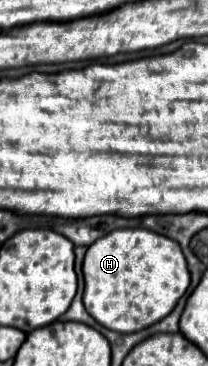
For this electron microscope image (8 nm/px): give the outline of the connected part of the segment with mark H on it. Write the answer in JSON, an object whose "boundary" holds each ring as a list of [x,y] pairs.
{"boundary":[[[114,230],[96,240],[84,258],[84,306],[108,330],[138,332],[166,318],[190,286],[186,258],[174,240],[150,230]]]}

